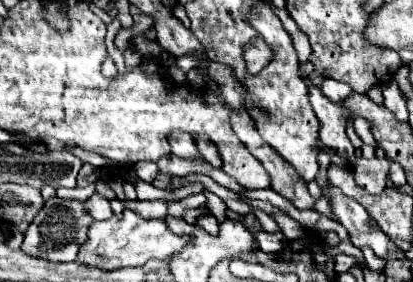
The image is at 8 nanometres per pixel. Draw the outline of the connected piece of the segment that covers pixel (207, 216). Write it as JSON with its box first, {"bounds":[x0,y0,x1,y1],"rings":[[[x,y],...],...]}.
{"bounds":[197,212,219,234],"rings":[[[205,212],[205,214],[197,220],[197,226],[203,228],[203,230],[207,230],[209,234],[219,232],[219,222],[217,222],[217,218],[215,218],[211,212]]]}

